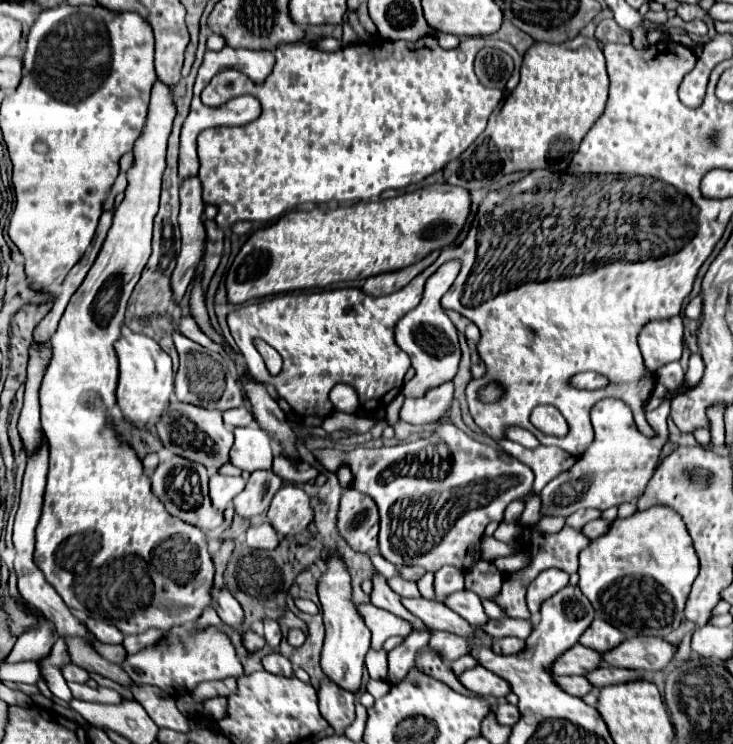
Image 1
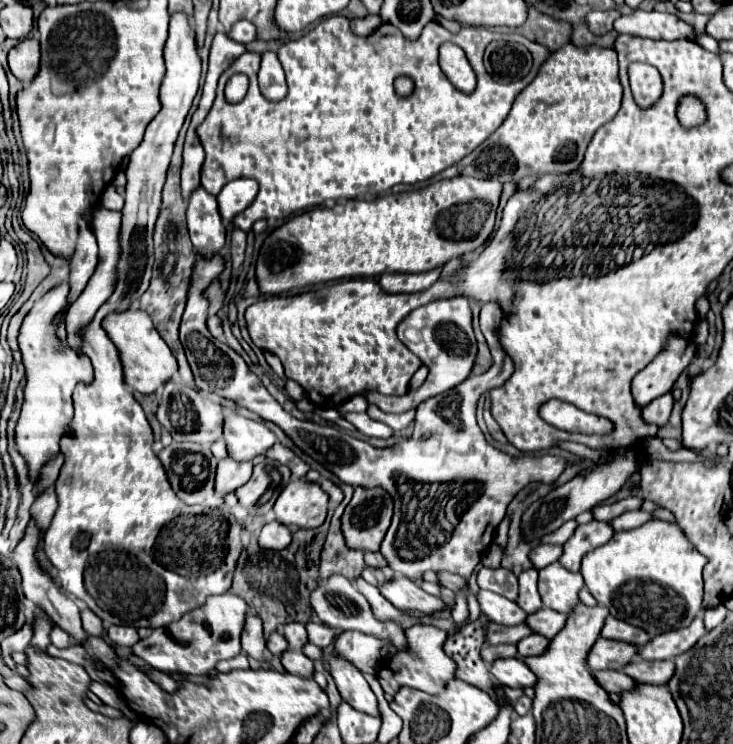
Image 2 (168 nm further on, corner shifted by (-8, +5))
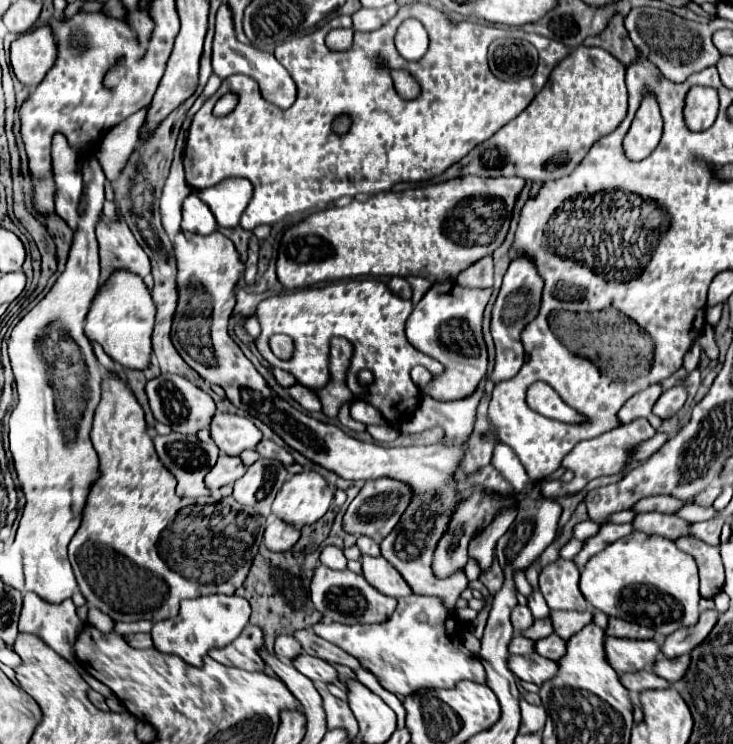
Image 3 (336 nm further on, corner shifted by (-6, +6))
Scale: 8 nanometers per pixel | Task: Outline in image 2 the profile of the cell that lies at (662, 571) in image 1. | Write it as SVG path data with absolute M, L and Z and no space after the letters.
M648 520L644 526L624 532L614 532L612 540L604 546L588 552L582 558L582 576L590 594L604 604L614 618L620 618L632 626L646 630L650 636L664 634L690 626L702 608L702 570L706 566L704 554L700 554L678 524L664 520Z

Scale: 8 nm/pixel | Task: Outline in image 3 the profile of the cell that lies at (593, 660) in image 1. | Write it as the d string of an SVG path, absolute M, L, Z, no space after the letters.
M606 637L606 657L618 673L642 671L654 665L654 659L662 653L656 639L618 639Z

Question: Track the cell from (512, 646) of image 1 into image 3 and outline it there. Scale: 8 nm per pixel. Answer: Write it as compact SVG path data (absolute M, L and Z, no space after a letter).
M552 633L550 637L540 639L540 641L536 643L536 651L538 651L540 655L544 655L544 657L550 657L550 659L558 661L558 659L566 653L566 641L564 641L562 637L558 637L556 633Z

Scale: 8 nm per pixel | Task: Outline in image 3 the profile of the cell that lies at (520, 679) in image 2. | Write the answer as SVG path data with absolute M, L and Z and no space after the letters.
M536 653L536 659L524 657L524 655L512 655L510 657L510 671L518 679L542 685L542 683L546 683L548 679L552 679L556 675L558 661L546 659L546 657L538 655L538 653Z

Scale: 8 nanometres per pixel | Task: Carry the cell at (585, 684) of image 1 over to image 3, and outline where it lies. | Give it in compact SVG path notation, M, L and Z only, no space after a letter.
M638 671L638 673L624 673L620 675L622 683L632 691L632 693L642 693L648 689L670 689L672 683L658 677L654 671Z

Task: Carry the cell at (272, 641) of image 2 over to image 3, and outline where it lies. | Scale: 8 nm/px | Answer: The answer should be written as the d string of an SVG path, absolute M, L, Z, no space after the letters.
M286 635L278 637L274 647L276 647L278 657L282 657L282 659L296 659L296 657L302 653L300 643L298 643L294 637L286 637Z

